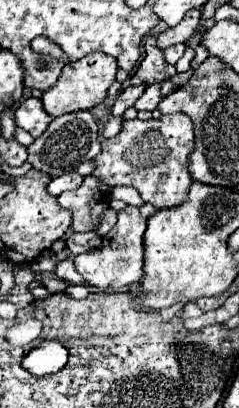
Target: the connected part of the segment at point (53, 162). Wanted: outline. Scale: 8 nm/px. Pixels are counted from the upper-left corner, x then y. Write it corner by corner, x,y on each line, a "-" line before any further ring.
76,111
76,113
66,113
56,117
42,133
42,137
34,139
34,143
28,147
28,163
38,171
48,173
50,177
56,177
66,171
76,171
80,163
94,159
98,153
100,153
98,127
92,113

